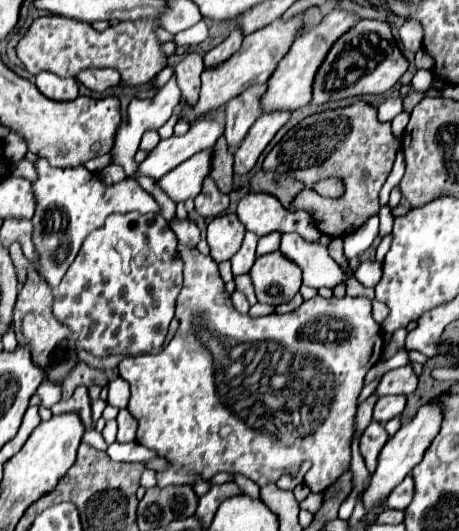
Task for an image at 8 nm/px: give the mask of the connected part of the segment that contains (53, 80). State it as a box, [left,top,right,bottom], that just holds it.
[37,70,79,100]

